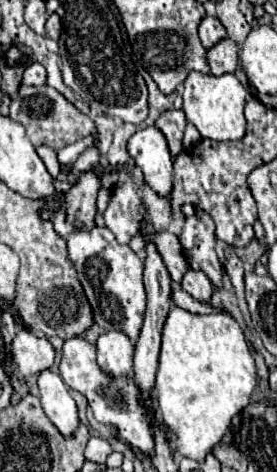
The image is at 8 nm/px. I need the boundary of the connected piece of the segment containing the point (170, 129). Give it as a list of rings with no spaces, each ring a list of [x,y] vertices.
[[[175,109],[165,111],[165,113],[157,119],[157,123],[155,123],[155,127],[165,135],[173,157],[177,157],[177,155],[183,151],[181,141],[183,141],[185,125],[187,125],[185,113],[183,113],[183,111],[175,111]]]

